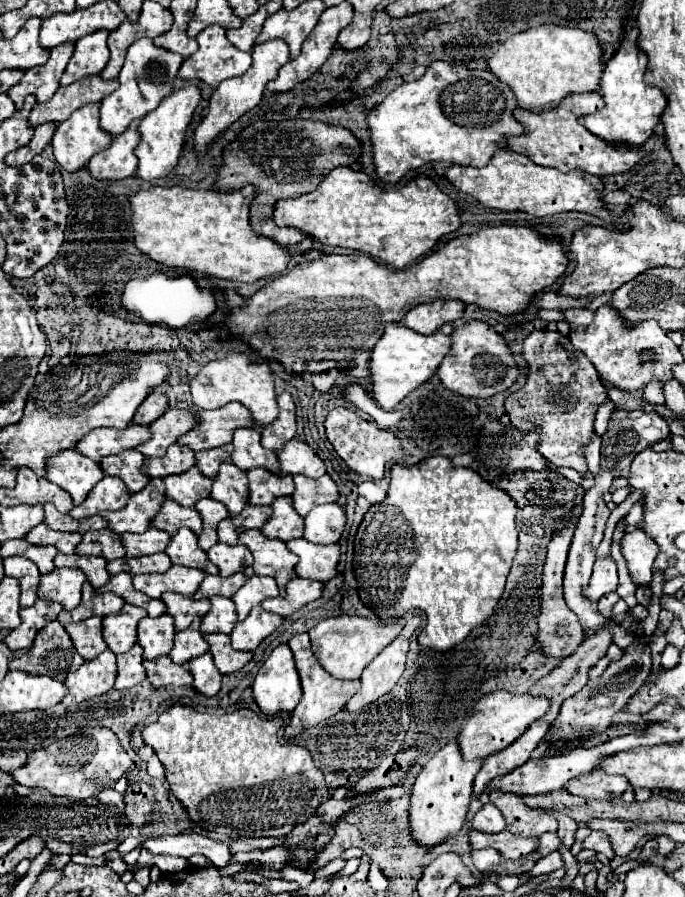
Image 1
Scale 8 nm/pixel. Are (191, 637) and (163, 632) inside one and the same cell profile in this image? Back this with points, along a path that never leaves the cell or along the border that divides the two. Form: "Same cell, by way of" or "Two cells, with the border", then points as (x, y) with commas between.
Two cells, with the border (169, 655), (174, 645), (174, 636), (176, 631)

